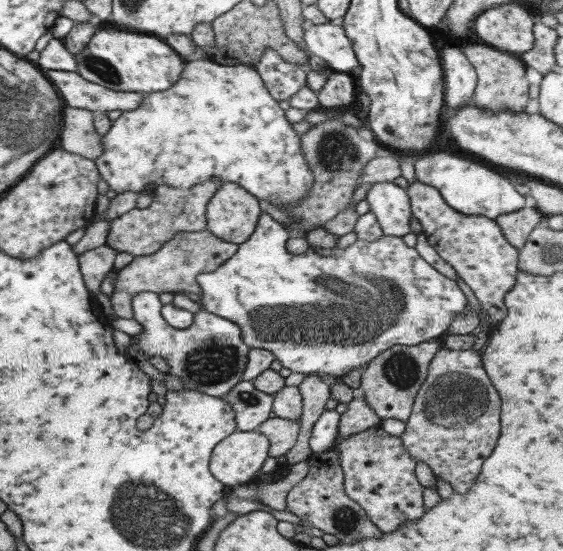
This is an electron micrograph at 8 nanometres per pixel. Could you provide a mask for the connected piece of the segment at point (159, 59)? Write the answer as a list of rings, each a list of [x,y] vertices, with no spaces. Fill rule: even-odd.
[[[102,23],[89,46],[76,57],[78,72],[87,81],[119,92],[164,92],[181,79],[187,60],[153,34],[129,32],[110,23]]]

